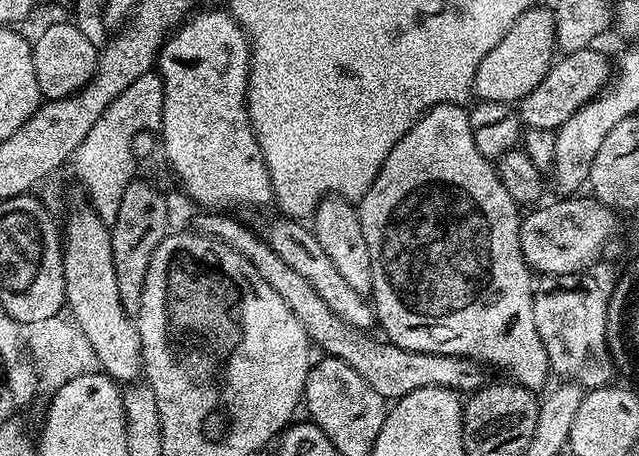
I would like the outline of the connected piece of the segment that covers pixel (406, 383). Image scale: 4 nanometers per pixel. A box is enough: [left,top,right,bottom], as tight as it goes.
[194,209,489,401]

